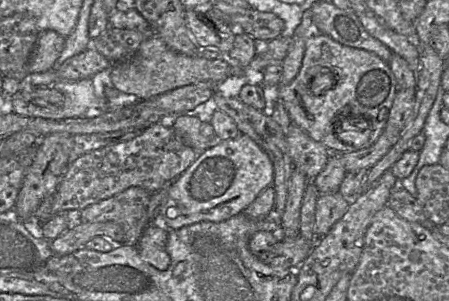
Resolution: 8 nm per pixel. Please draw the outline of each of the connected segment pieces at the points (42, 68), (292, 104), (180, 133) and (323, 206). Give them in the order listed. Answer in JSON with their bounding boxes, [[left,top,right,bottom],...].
[[27,30,65,73],[278,32,397,153],[169,114,219,152],[314,191,351,239]]

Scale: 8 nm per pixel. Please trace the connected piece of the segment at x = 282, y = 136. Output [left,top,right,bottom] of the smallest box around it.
[212,91,293,214]

